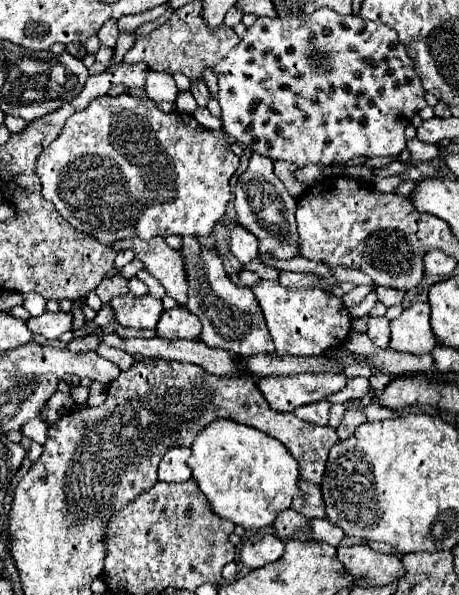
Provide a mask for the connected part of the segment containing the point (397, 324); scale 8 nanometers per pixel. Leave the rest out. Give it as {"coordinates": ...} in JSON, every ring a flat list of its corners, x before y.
{"coordinates":[[413,304,391,322,391,348,409,354,427,354,437,338,429,324,429,304]]}

